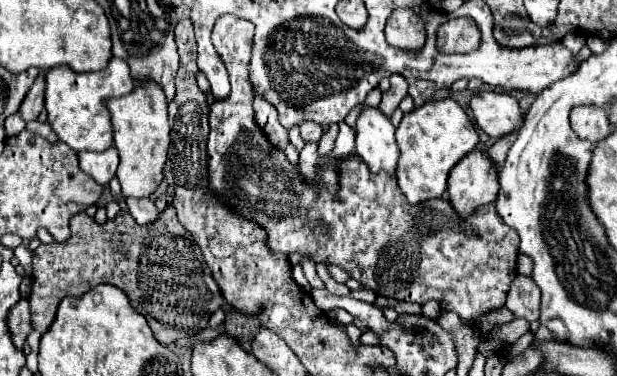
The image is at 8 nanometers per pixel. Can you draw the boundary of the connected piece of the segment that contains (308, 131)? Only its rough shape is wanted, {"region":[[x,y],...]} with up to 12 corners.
{"region":[[301,123],[301,139],[317,143],[323,135],[319,123]]}

